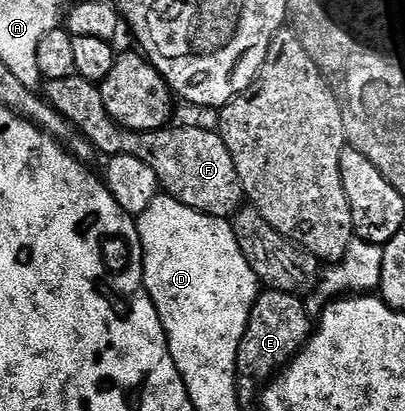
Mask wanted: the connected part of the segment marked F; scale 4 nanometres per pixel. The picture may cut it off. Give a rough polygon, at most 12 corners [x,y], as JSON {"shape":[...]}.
{"shape":[[44,80],[42,95],[108,158],[154,170],[207,216],[235,217],[244,187],[219,131],[135,132],[99,83]]}

